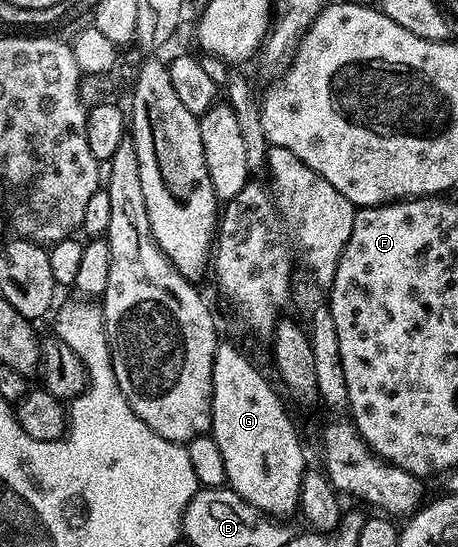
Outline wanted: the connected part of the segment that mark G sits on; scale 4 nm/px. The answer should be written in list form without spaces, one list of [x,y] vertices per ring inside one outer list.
[[[218,342],[213,362],[213,425],[211,434],[223,452],[223,465],[227,465],[226,484],[233,488],[243,501],[255,505],[259,510],[274,517],[289,517],[298,510],[299,485],[307,470],[305,451],[297,436],[297,427],[289,416],[287,408],[281,404],[279,396],[273,392],[265,375],[233,343]]]

